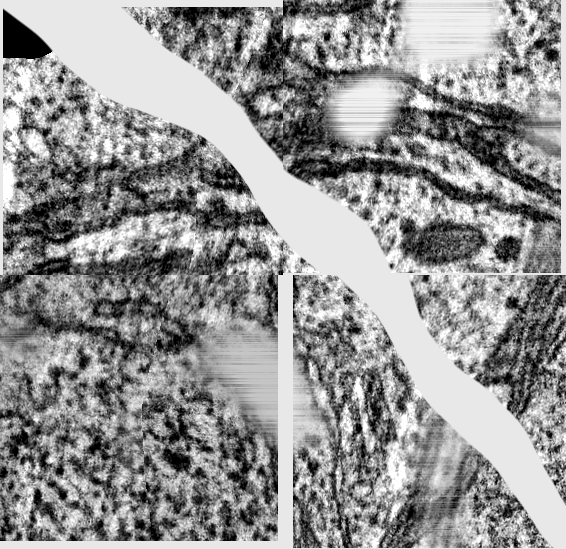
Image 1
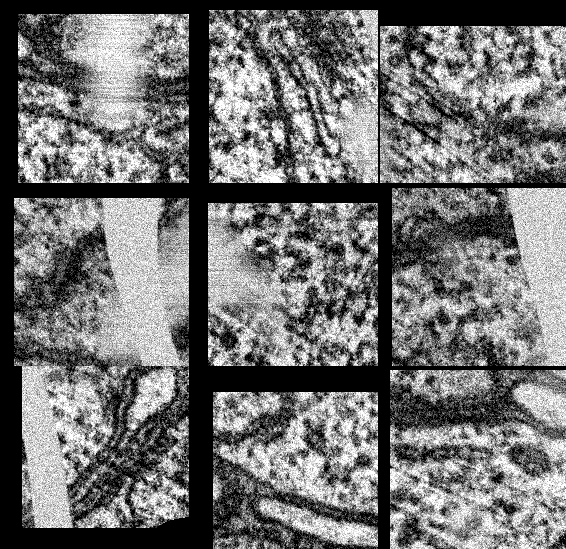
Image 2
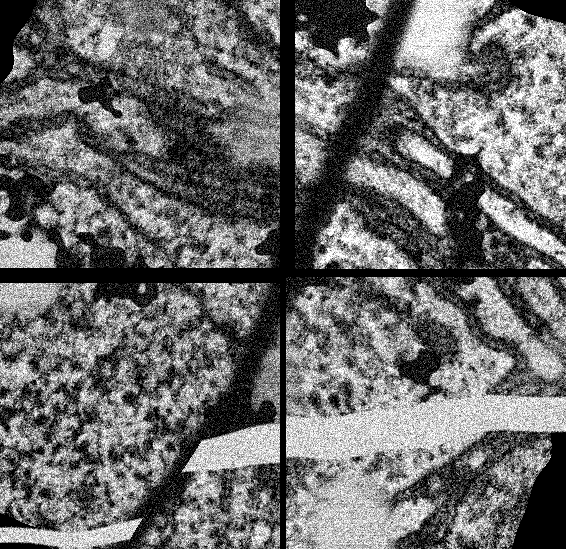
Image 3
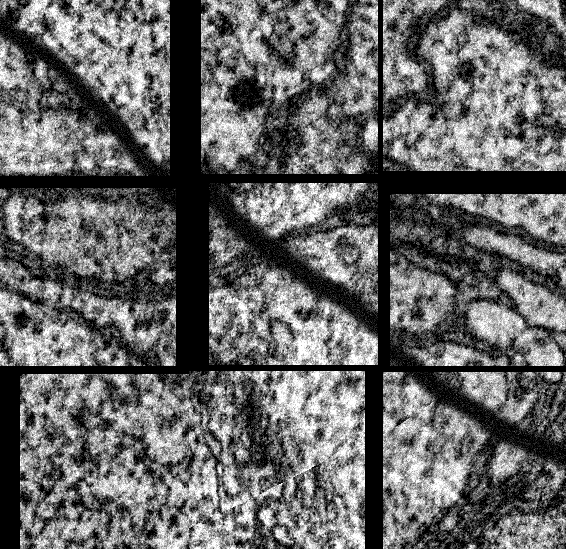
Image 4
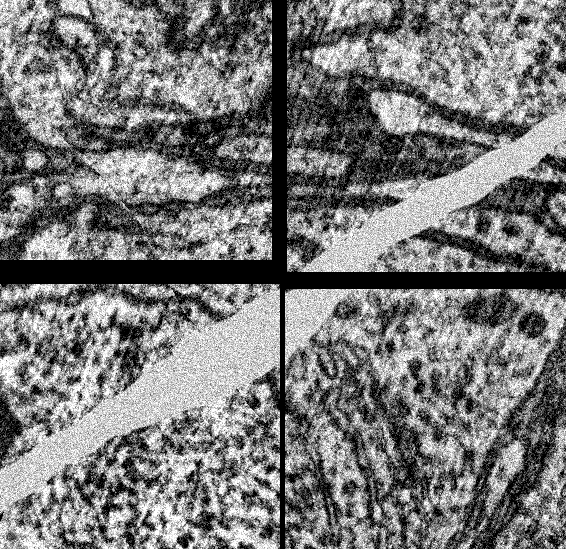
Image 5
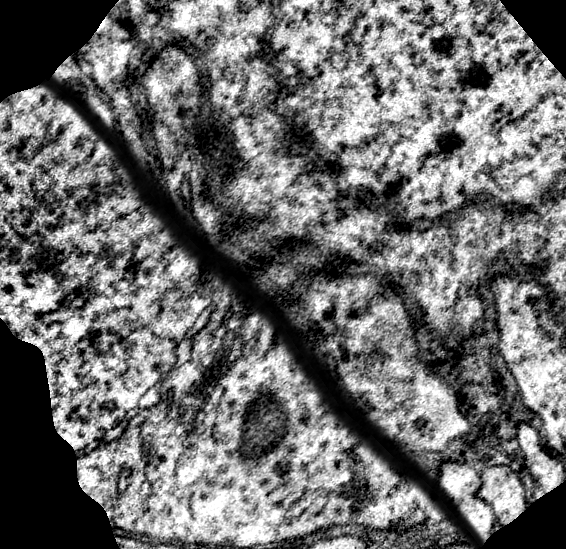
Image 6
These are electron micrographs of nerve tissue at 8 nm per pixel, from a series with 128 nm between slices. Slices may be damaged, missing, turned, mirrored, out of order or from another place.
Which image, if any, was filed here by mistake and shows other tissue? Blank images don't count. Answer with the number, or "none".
none

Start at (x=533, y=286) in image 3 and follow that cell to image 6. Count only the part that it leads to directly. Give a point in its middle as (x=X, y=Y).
(x=502, y=488)

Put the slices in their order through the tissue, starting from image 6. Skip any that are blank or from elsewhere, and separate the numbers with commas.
6, 4, 2, 3, 5, 1

